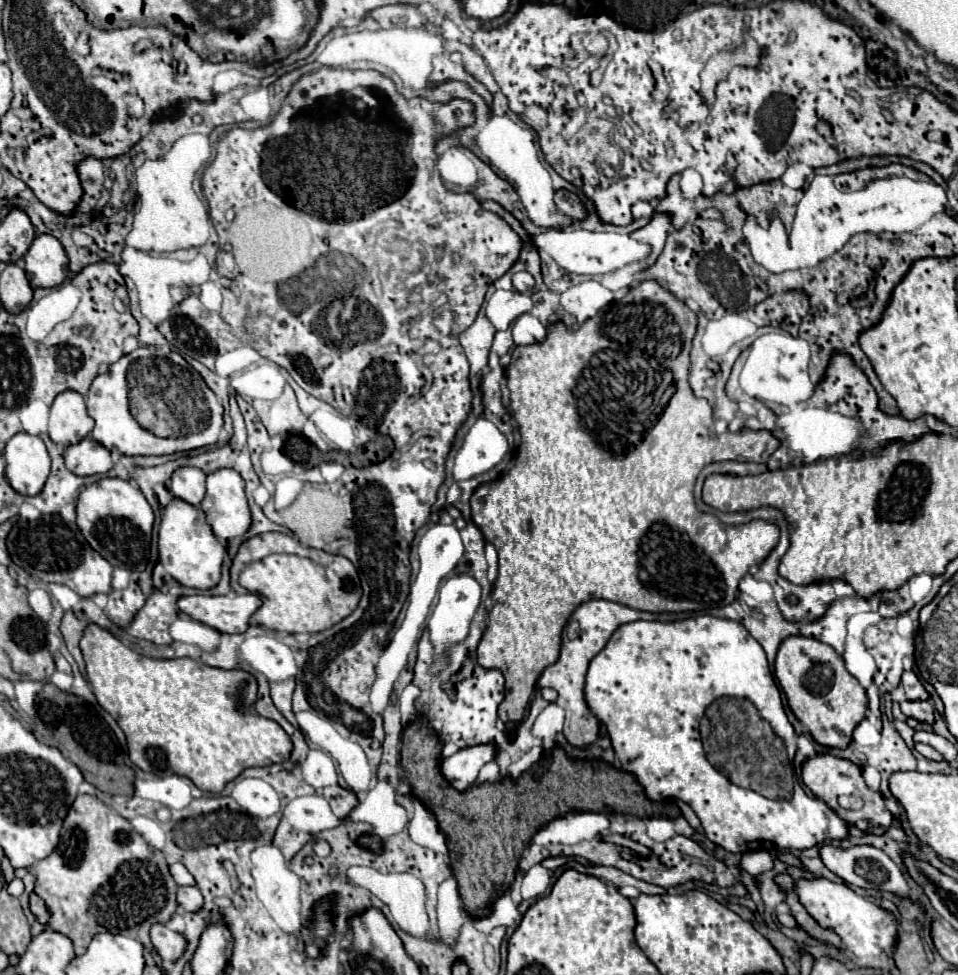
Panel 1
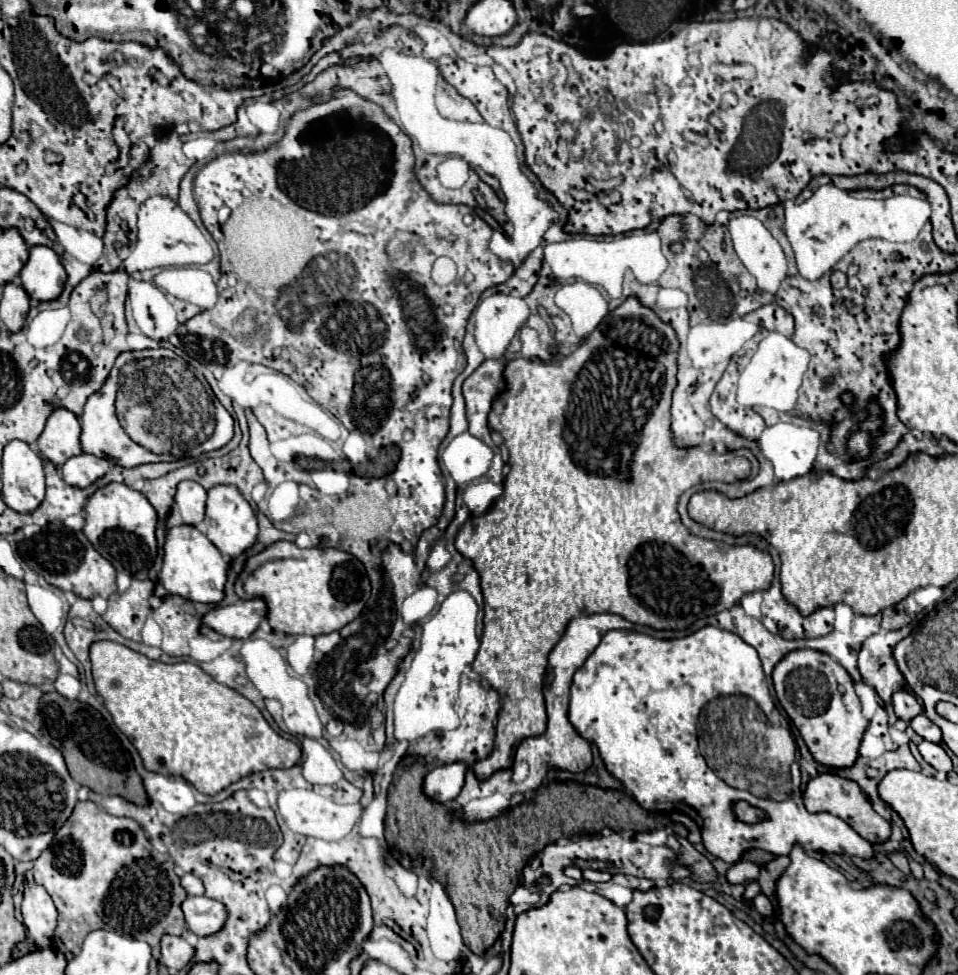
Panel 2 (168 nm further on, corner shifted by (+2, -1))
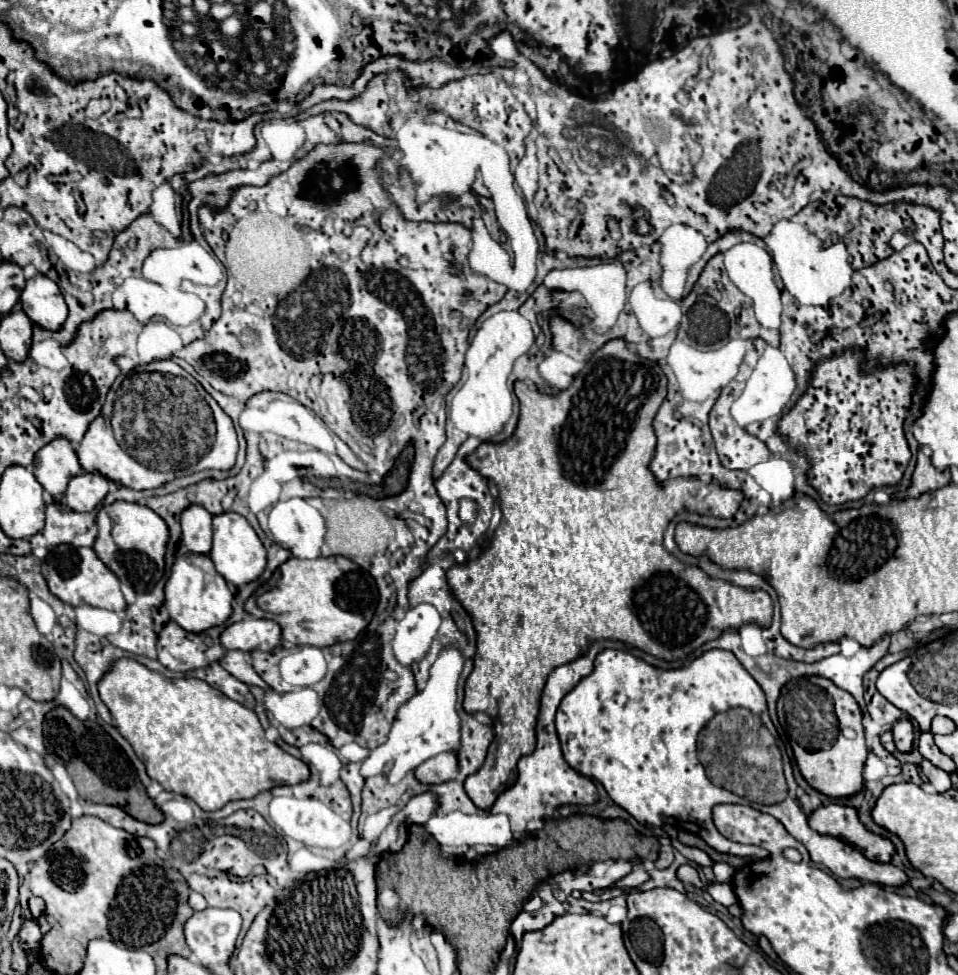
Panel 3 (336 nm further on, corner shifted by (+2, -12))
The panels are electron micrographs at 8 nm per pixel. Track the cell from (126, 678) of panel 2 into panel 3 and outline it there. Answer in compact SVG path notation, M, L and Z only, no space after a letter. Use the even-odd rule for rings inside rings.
M119 658L103 674L97 684L99 696L109 708L115 728L133 746L135 754L147 768L151 780L157 780L165 790L173 790L197 802L203 810L219 810L229 800L253 798L263 790L271 790L281 784L299 784L309 780L309 768L303 760L287 754L263 736L263 726L253 710L229 700L207 682L187 678L165 678L133 658Z

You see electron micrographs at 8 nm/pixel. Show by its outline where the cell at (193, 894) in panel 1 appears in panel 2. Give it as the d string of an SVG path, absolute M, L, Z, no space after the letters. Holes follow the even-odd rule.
M205 895L201 897L187 897L183 901L183 913L189 931L193 931L197 937L215 935L225 925L225 919L229 917L223 903L217 903L215 899L209 899Z

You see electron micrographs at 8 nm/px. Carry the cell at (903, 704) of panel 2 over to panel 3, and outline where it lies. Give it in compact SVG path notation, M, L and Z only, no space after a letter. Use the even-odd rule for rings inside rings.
M901 718L897 720L897 724L893 726L893 740L897 750L901 752L909 752L913 748L913 740L915 740L915 730L909 718Z

